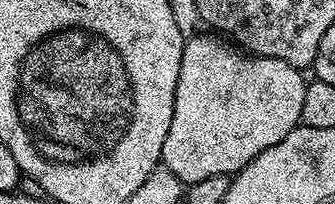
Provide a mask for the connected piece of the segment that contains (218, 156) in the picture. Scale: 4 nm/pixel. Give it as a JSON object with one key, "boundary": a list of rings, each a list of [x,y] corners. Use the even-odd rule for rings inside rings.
{"boundary":[[[196,33],[183,44],[181,71],[173,101],[173,121],[163,146],[162,166],[174,173],[184,185],[205,181],[205,177],[234,176],[235,172],[249,165],[249,161],[265,153],[269,145],[277,145],[277,141],[285,138],[294,127],[300,126],[301,105],[305,101],[308,85],[300,68],[280,59],[244,53],[230,42],[211,35]]]}

